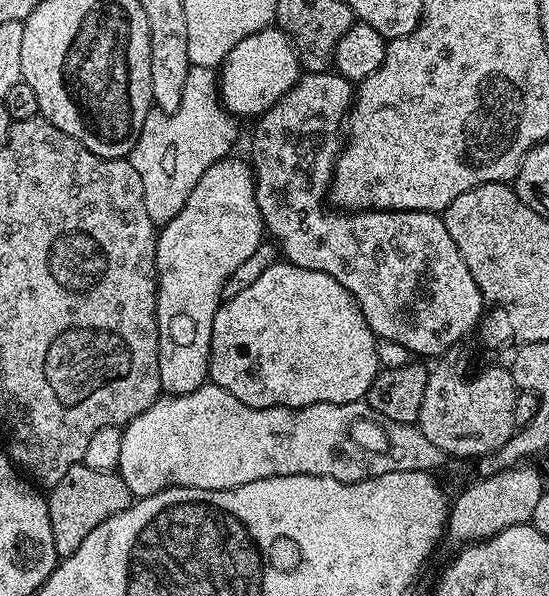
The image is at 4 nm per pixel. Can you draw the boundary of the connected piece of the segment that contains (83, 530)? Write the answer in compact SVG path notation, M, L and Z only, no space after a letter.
M74 464L56 482L53 488L49 489L46 505L50 515L52 526L52 538L58 551L59 557L71 556L76 550L80 550L80 542L100 526L108 518L120 514L124 509L130 507L132 497L128 486L124 486L121 476L117 471L101 472L92 470L86 464Z

